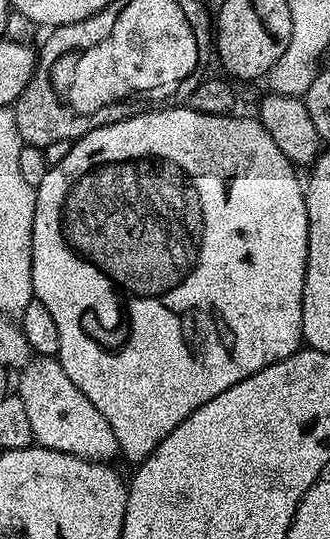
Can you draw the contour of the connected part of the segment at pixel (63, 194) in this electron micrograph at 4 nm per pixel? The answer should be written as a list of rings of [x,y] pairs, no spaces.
[[[185,104],[173,106],[170,110],[161,109],[165,108],[149,108],[146,109],[149,110],[146,114],[133,112],[117,122],[107,122],[104,126],[87,132],[73,142],[71,152],[67,152],[67,156],[63,156],[63,160],[59,164],[50,166],[47,176],[43,176],[43,184],[35,187],[37,203],[35,204],[35,220],[33,221],[31,276],[33,277],[33,292],[36,301],[41,302],[43,308],[47,308],[47,312],[51,312],[51,317],[54,318],[55,325],[59,328],[59,361],[63,372],[67,372],[67,376],[71,376],[71,384],[75,384],[75,388],[79,388],[79,392],[83,392],[83,396],[87,396],[87,400],[91,400],[91,404],[95,404],[95,408],[99,408],[99,412],[103,412],[103,420],[107,420],[107,424],[111,424],[111,432],[115,432],[120,457],[122,459],[125,457],[127,461],[133,462],[132,464],[140,464],[144,462],[147,456],[151,456],[151,452],[155,452],[155,448],[159,448],[159,444],[164,438],[171,432],[175,432],[175,428],[179,428],[179,424],[183,424],[183,420],[187,420],[187,416],[191,416],[191,412],[195,412],[195,408],[207,404],[207,400],[215,400],[215,396],[219,396],[219,392],[227,392],[227,388],[231,388],[231,384],[239,384],[239,380],[243,380],[287,356],[296,354],[303,346],[301,337],[301,329],[303,328],[303,284],[307,272],[309,221],[307,220],[307,204],[305,203],[303,182],[302,179],[297,179],[296,173],[298,171],[294,164],[289,162],[287,156],[279,150],[270,133],[256,117],[233,118],[234,116],[224,114],[207,116],[203,112],[195,112],[189,109],[188,105]]]

